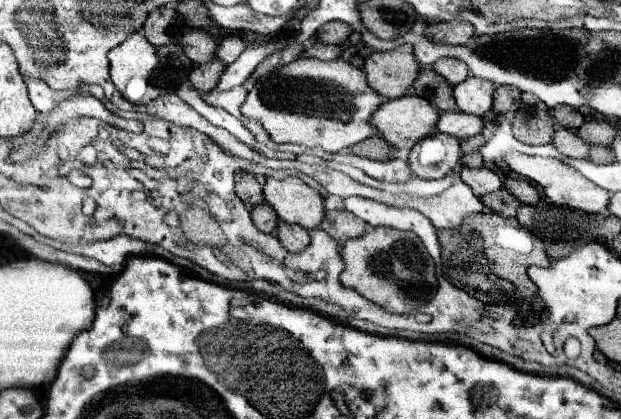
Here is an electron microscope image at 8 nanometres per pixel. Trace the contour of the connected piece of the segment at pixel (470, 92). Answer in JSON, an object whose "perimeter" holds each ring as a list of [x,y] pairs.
{"perimeter":[[[470,76],[458,86],[454,86],[454,100],[460,112],[484,116],[492,108],[492,92],[494,92],[494,84]]]}

